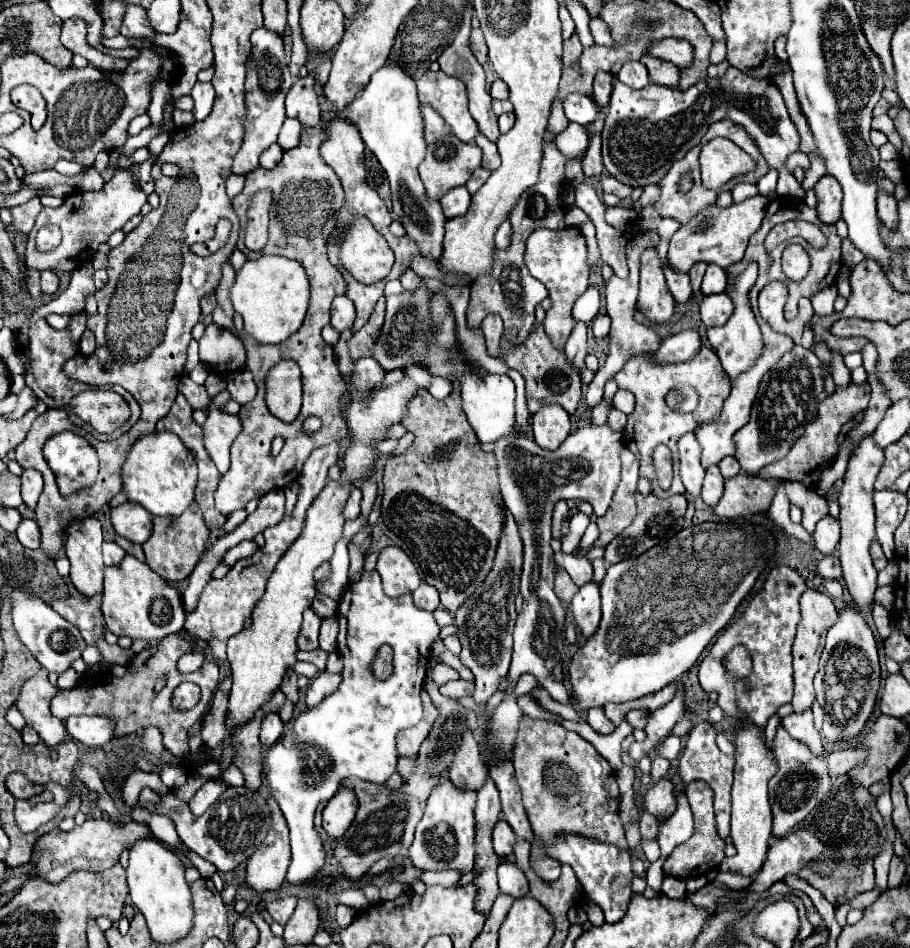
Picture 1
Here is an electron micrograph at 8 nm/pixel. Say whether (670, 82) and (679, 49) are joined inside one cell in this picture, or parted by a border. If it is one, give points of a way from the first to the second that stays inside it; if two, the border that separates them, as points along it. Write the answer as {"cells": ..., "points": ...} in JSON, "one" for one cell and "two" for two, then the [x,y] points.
{"cells":"two","points":[[646,53],[650,54],[651,56],[654,56],[655,58],[665,60],[665,62],[675,64],[675,66],[677,66],[677,68],[680,69]]}

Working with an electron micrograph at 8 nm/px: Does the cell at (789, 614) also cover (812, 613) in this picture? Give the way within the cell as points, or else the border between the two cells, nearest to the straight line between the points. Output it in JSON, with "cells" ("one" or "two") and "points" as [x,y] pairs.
{"cells":"two","points":[[793,694],[794,670],[792,667],[792,647],[802,616],[800,599],[810,585]]}

